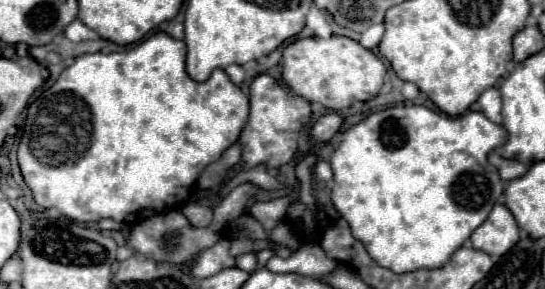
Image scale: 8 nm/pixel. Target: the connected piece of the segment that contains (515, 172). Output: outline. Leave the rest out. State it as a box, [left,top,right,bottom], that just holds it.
[489,152,527,180]

